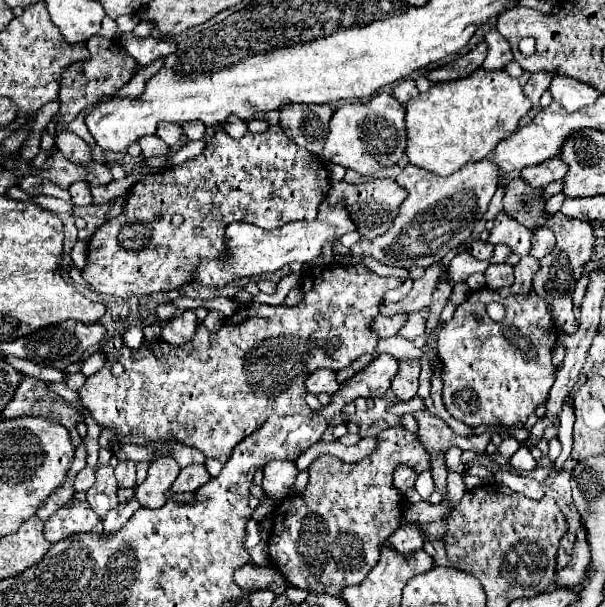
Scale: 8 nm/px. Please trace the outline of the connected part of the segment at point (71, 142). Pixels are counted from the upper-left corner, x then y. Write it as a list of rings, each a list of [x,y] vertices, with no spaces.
[[[59,131],[55,135],[55,145],[67,159],[75,163],[85,163],[91,159],[91,147],[71,131]]]

